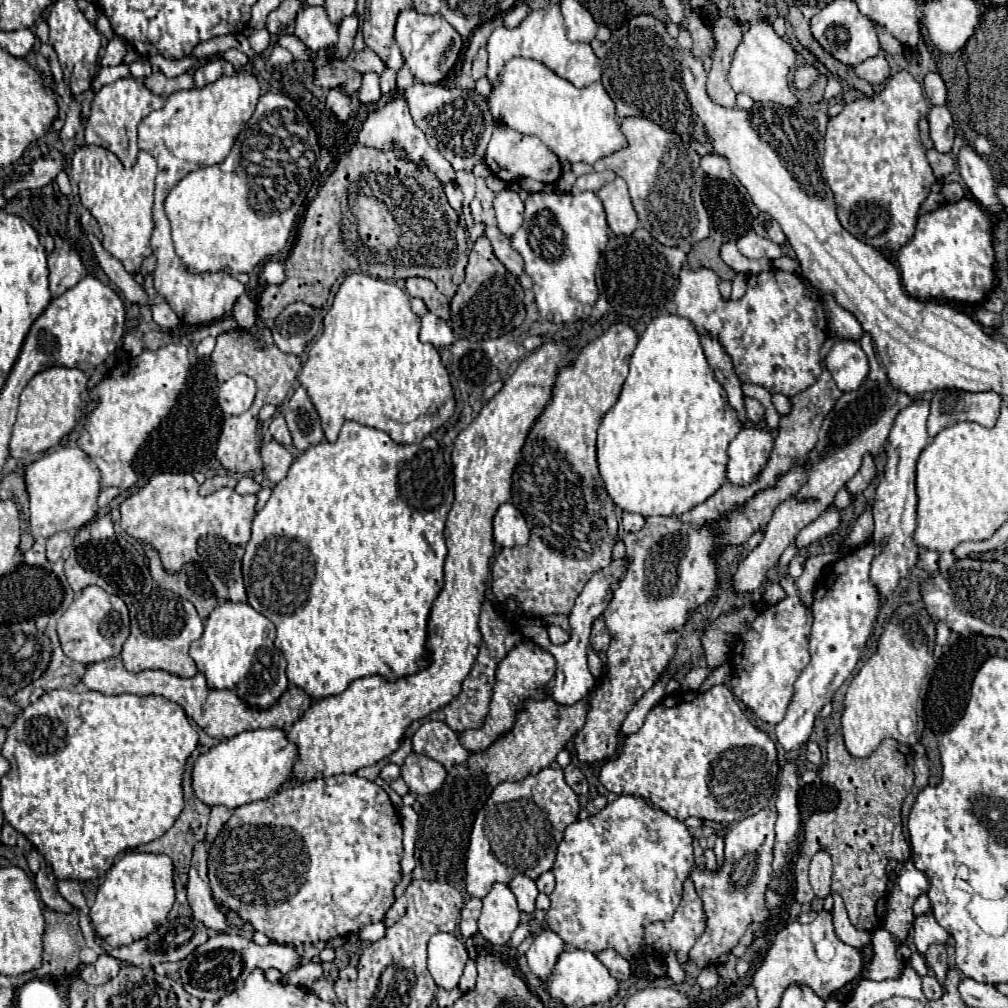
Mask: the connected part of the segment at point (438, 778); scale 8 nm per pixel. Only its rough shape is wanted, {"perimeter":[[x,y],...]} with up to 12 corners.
{"perimeter":[[413,752],[401,778],[413,794],[433,794],[447,772],[437,760]]}

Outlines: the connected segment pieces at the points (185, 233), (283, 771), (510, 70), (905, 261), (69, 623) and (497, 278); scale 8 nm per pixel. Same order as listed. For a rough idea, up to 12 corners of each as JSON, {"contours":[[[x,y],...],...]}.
{"contours":[[[263,94],[229,156],[165,214],[187,272],[253,272],[287,244],[317,134]],[[241,732],[195,760],[203,804],[239,808],[285,788],[297,748]],[[537,60],[505,64],[489,108],[559,160],[627,146],[601,82],[575,88]],[[961,198],[919,218],[899,250],[919,300],[981,304],[995,252],[985,210]],[[87,586],[57,624],[65,656],[119,656],[127,606]],[[481,236],[451,298],[467,340],[503,336],[525,320],[519,280]]]}

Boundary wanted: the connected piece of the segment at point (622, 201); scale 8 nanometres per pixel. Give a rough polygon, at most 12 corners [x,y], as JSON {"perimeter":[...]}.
{"perimeter":[[617,176],[597,196],[617,236],[639,226],[625,180]]}

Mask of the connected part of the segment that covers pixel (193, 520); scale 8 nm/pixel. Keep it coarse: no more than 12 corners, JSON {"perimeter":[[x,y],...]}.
{"perimeter":[[157,474],[121,504],[121,528],[169,574],[205,570],[247,602],[241,558],[257,496],[201,496]]}

